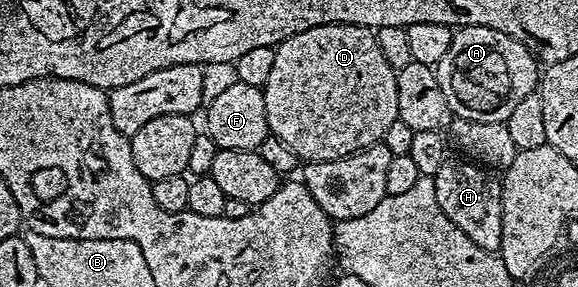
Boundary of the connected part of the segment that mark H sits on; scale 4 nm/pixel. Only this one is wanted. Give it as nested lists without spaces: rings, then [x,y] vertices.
[[[445,159],[434,170],[434,191],[438,195],[438,207],[478,247],[487,253],[496,253],[502,239],[502,203],[500,202],[501,182],[491,177],[487,168],[468,159],[451,161]]]

